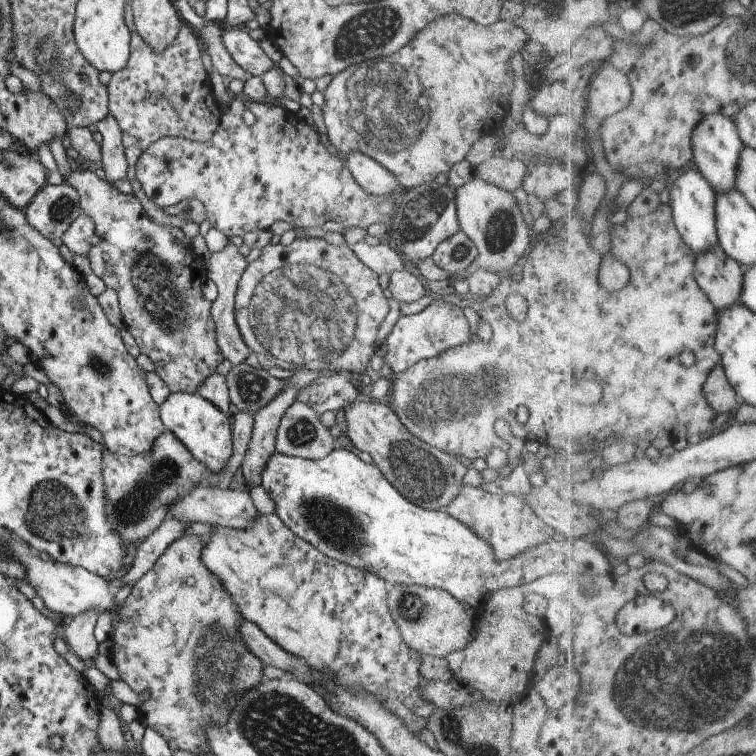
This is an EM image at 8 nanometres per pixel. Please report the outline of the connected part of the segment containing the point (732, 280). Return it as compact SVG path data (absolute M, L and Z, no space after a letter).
M717 246L705 255L698 255L695 279L719 312L725 311L740 302L744 292L744 274L745 268L737 260L730 258L721 246Z

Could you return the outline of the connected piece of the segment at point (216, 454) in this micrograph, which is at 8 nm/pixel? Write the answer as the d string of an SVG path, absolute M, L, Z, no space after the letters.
M170 393L159 405L159 419L164 429L171 432L189 450L191 456L207 468L208 472L217 474L221 468L225 468L232 452L231 417L215 408L209 400L196 393Z

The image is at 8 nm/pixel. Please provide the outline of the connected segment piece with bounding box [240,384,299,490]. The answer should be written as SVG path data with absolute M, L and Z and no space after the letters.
M286 384L277 394L277 398L267 402L252 416L251 440L240 464L243 484L248 490L260 486L259 474L267 458L275 454L275 438L279 422L285 410L295 401L298 392L298 389Z

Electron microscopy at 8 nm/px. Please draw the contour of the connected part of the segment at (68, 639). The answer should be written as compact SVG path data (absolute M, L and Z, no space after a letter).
M81 612L60 630L69 651L78 656L81 661L92 659L98 652L99 644L93 637L93 627L98 616L99 612Z

